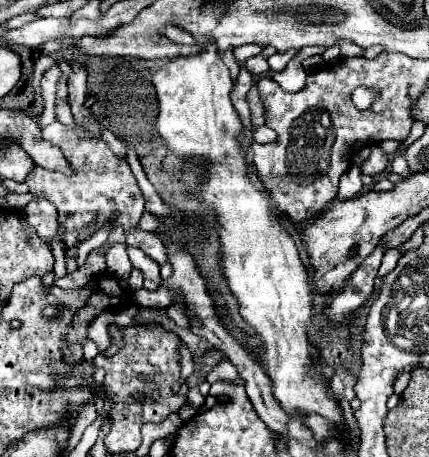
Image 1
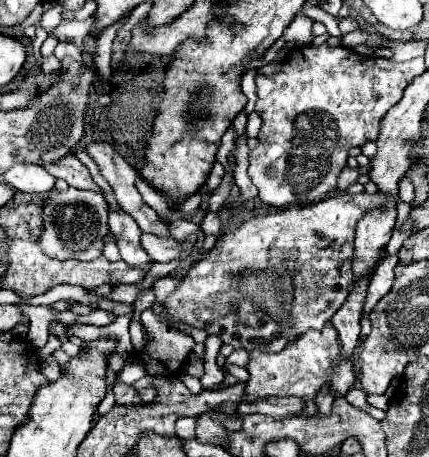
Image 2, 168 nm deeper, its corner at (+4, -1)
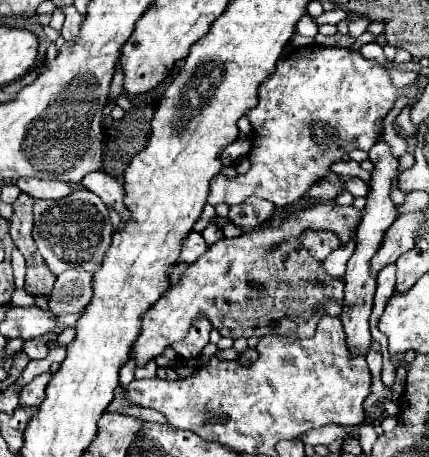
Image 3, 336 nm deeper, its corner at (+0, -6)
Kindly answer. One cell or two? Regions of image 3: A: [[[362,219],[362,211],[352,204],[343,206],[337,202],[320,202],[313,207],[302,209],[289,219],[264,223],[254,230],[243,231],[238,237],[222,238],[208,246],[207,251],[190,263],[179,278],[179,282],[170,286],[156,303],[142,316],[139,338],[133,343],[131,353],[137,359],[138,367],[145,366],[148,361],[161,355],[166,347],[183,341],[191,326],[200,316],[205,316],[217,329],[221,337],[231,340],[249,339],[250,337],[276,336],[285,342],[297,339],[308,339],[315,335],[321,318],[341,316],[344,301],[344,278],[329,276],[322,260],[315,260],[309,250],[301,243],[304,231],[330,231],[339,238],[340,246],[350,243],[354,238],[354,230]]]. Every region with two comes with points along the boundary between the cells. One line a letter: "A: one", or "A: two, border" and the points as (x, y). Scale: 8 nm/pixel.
A: one

